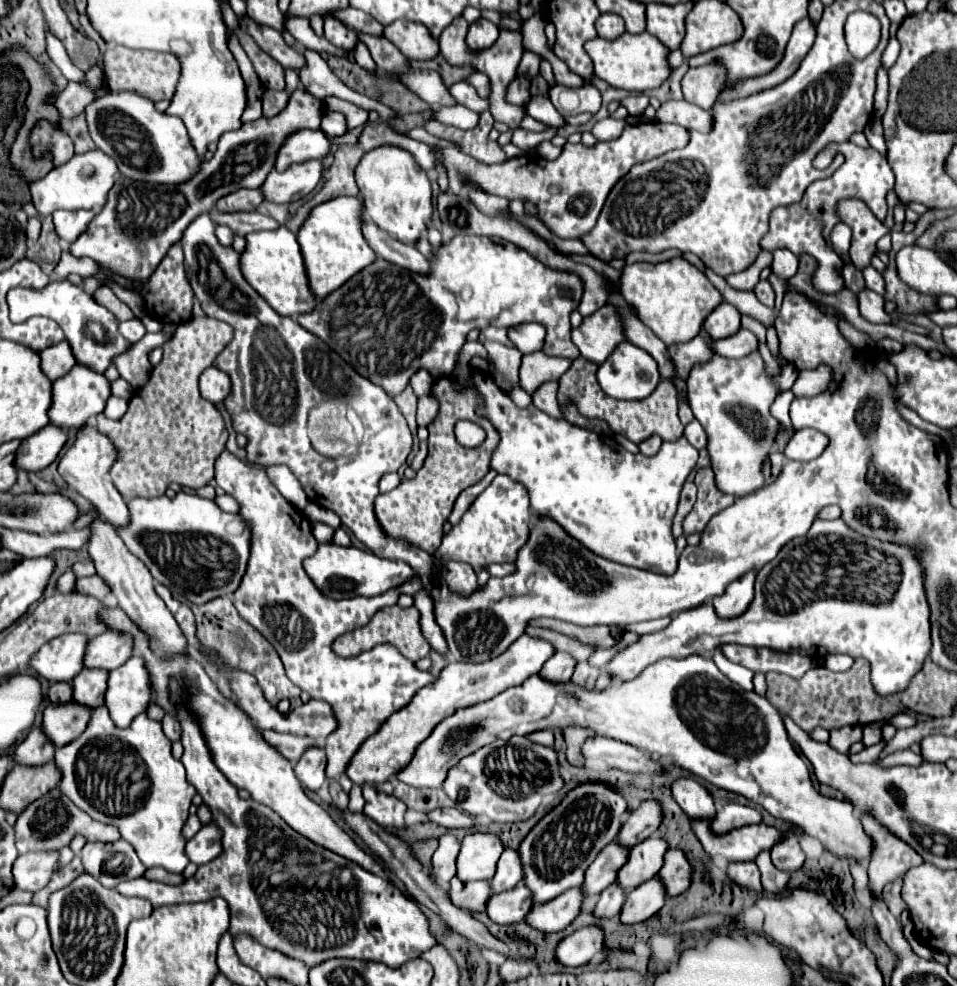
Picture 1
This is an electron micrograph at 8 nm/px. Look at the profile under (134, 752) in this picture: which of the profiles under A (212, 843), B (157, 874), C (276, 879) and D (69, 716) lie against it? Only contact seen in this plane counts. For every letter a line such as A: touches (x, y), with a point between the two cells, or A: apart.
A: touches (185, 852)
B: touches (163, 869)
C: touches (187, 778)
D: touches (78, 735)

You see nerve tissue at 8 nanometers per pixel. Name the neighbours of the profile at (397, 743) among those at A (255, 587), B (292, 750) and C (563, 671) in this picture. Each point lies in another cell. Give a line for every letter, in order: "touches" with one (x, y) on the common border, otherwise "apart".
A: touches (386, 719)
B: apart
C: touches (546, 661)

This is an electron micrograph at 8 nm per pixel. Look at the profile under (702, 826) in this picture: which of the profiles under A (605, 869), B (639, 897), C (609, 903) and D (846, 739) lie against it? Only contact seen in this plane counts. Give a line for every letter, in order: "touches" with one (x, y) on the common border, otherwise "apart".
A: apart
B: apart
C: apart
D: apart

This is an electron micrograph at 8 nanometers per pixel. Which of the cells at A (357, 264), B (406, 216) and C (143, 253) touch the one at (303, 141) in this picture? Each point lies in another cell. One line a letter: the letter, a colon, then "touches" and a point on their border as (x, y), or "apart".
A: apart
B: apart
C: touches (287, 139)

